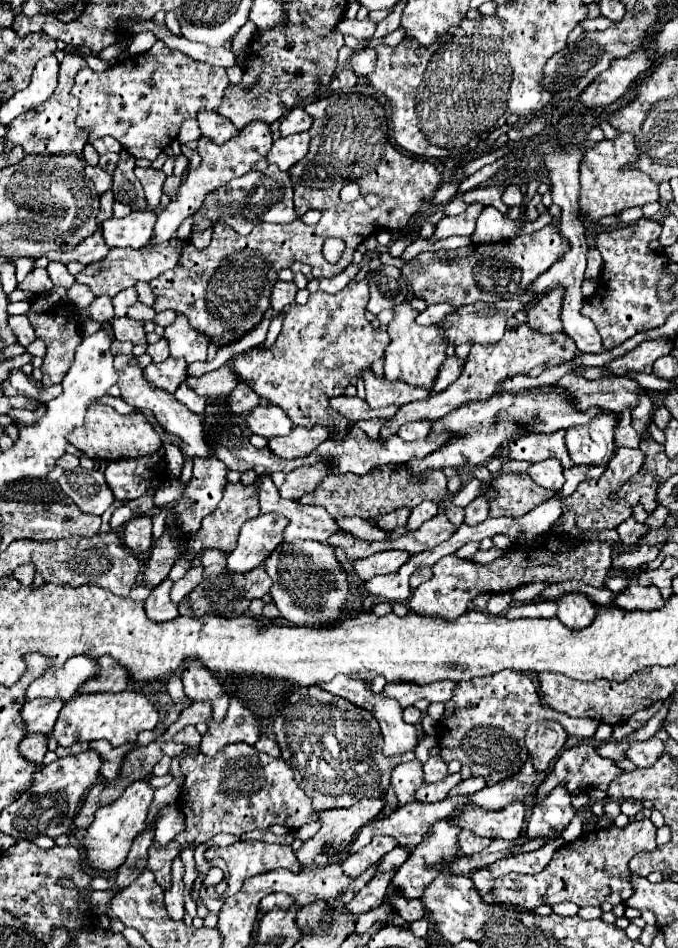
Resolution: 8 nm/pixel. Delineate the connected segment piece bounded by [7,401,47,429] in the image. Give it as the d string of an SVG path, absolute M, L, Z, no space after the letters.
M41 403L35 407L35 409L11 409L7 415L15 421L15 427L17 429L23 429L23 427L29 427L29 425L35 425L47 411L47 403Z

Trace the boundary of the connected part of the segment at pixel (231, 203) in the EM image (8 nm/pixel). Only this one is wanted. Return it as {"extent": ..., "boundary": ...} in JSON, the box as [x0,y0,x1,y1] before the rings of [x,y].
{"extent":[193,165,295,235],"boundary":[[[269,165],[265,171],[259,171],[259,173],[247,173],[247,177],[239,177],[219,189],[207,193],[203,207],[195,215],[193,225],[197,229],[205,229],[205,227],[209,227],[207,221],[211,221],[211,223],[223,221],[223,223],[231,225],[239,235],[247,235],[263,219],[269,223],[289,223],[295,219],[291,177],[289,177],[289,173],[283,173],[281,169],[277,169],[275,165]]]}

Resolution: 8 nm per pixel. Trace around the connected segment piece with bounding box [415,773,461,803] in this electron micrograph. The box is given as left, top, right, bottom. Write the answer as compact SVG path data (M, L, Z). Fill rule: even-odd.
M455 773L455 775L447 775L443 781L437 781L437 783L423 783L419 787L419 793L415 793L417 801L421 803L435 803L435 801L441 801L449 795L449 791L461 783L461 773Z

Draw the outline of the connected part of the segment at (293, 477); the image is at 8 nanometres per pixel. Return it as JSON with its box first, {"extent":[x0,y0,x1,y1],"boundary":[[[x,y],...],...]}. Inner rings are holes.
{"extent":[279,461,331,499],"boundary":[[[317,461],[315,465],[303,465],[291,471],[285,483],[279,487],[283,499],[301,499],[305,493],[311,493],[323,477],[331,475],[331,461]]]}

